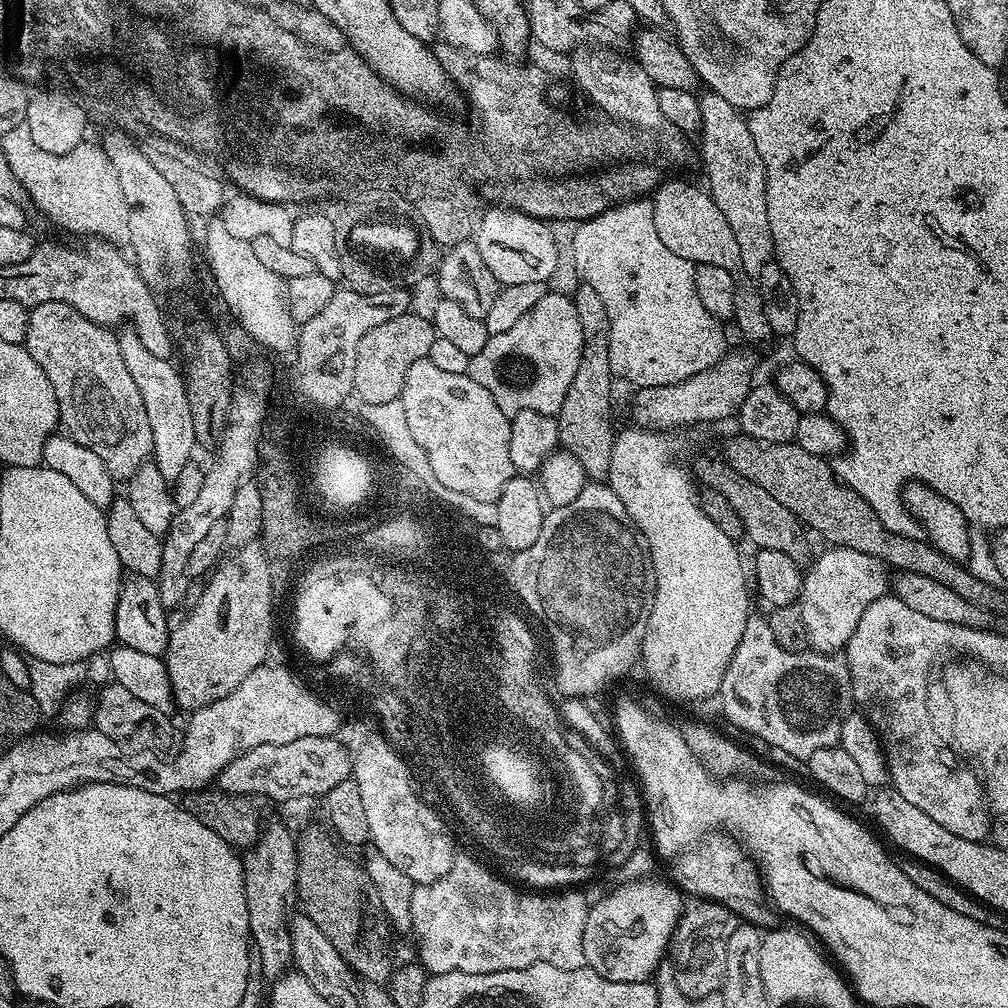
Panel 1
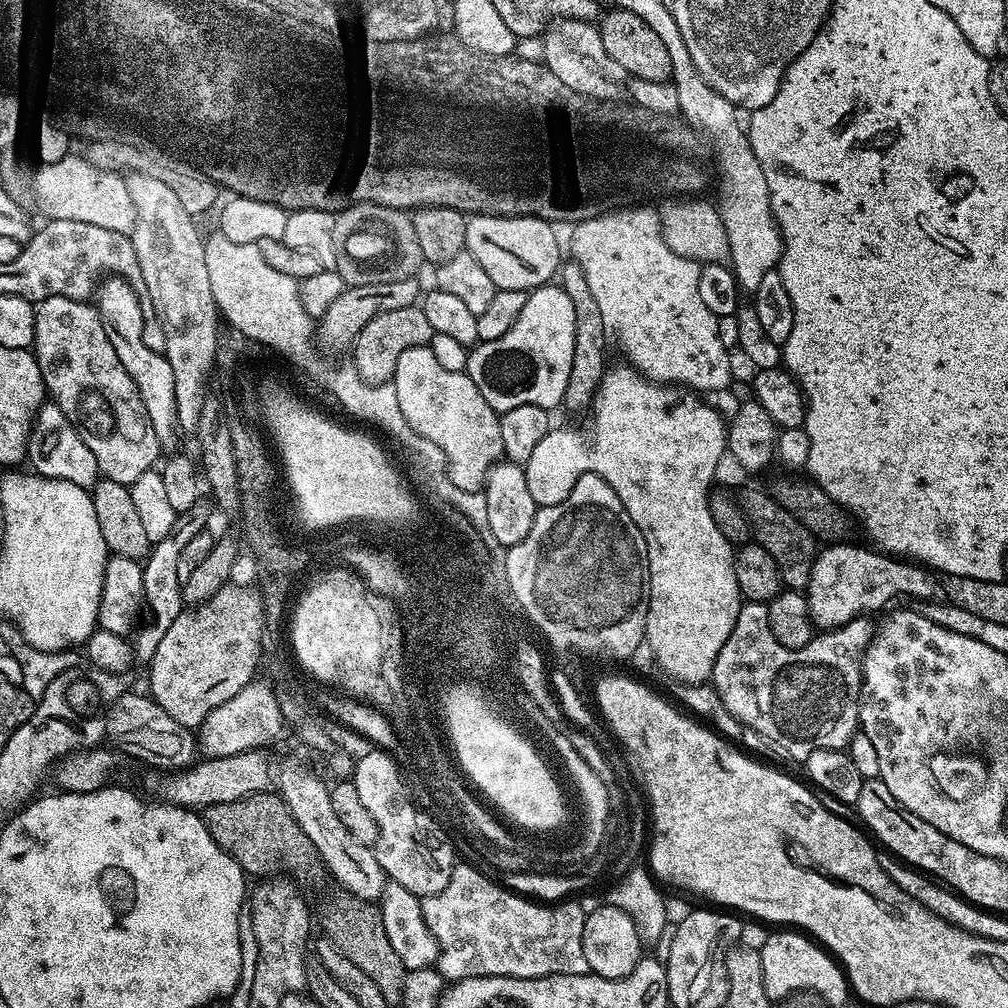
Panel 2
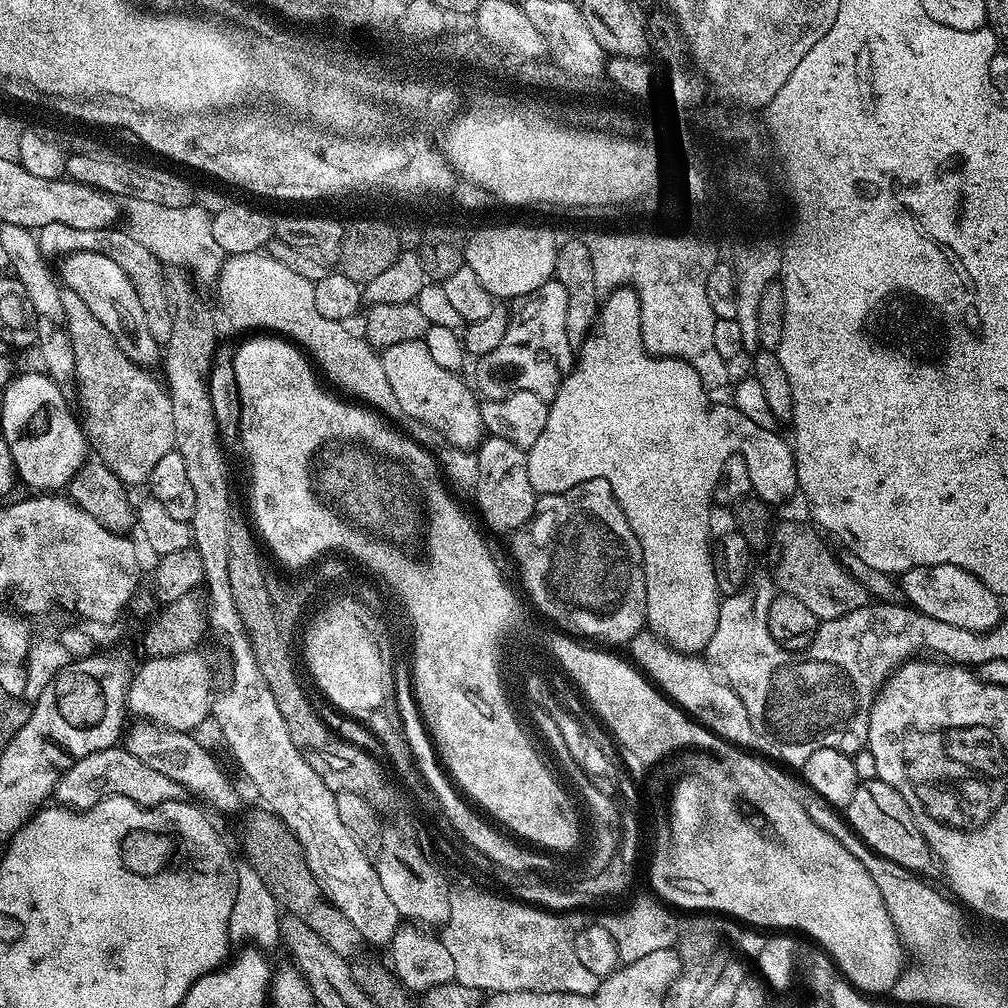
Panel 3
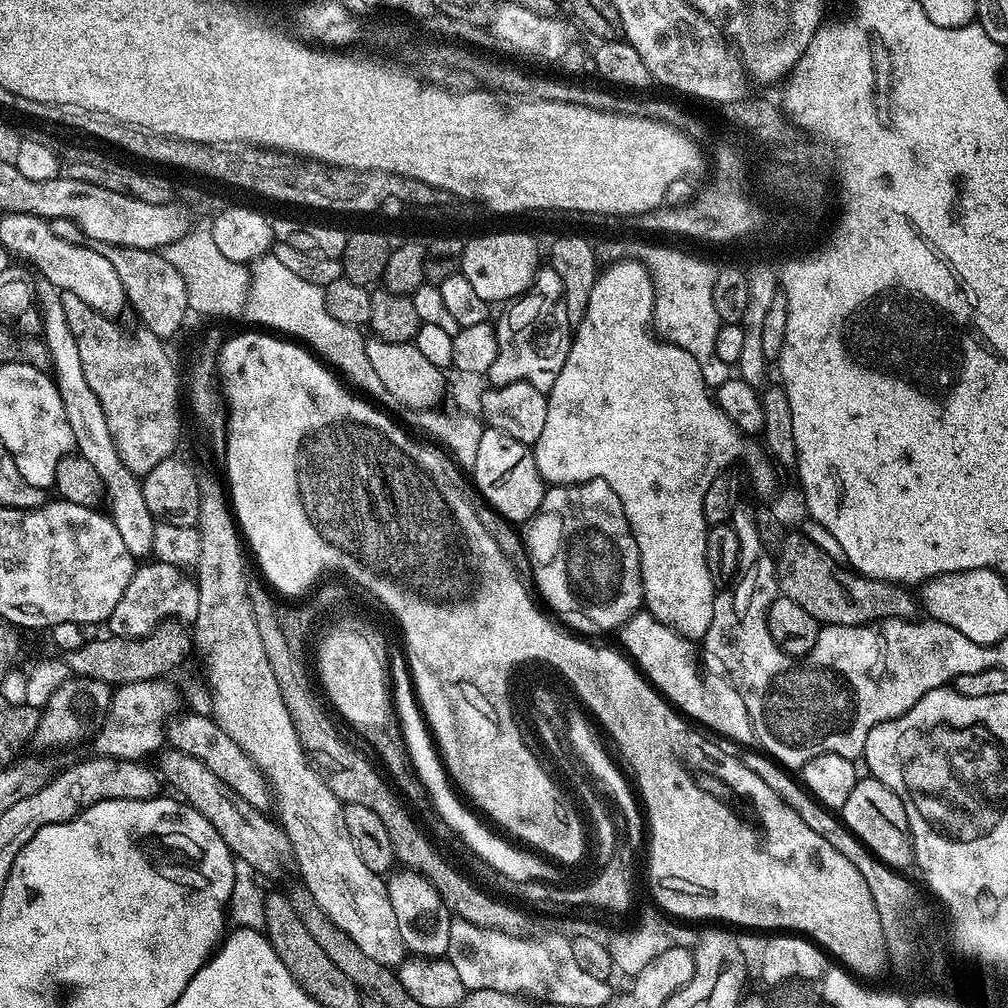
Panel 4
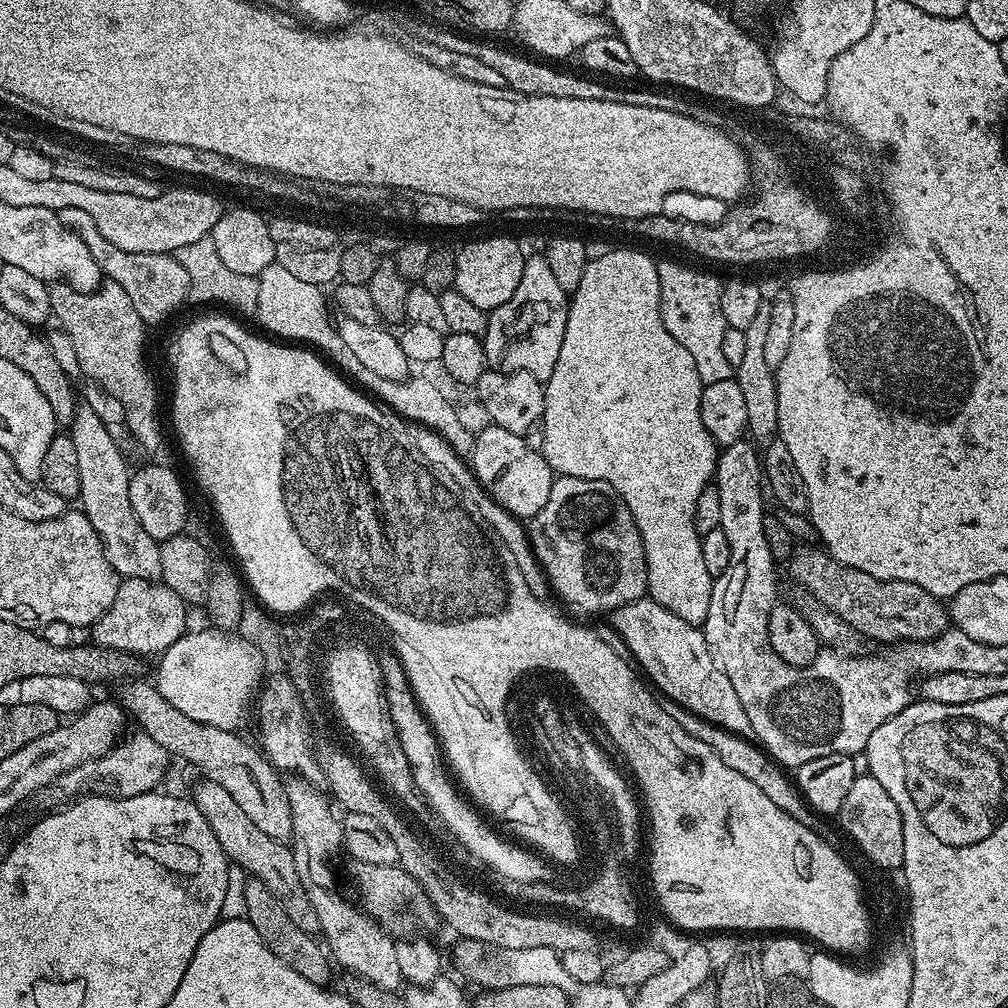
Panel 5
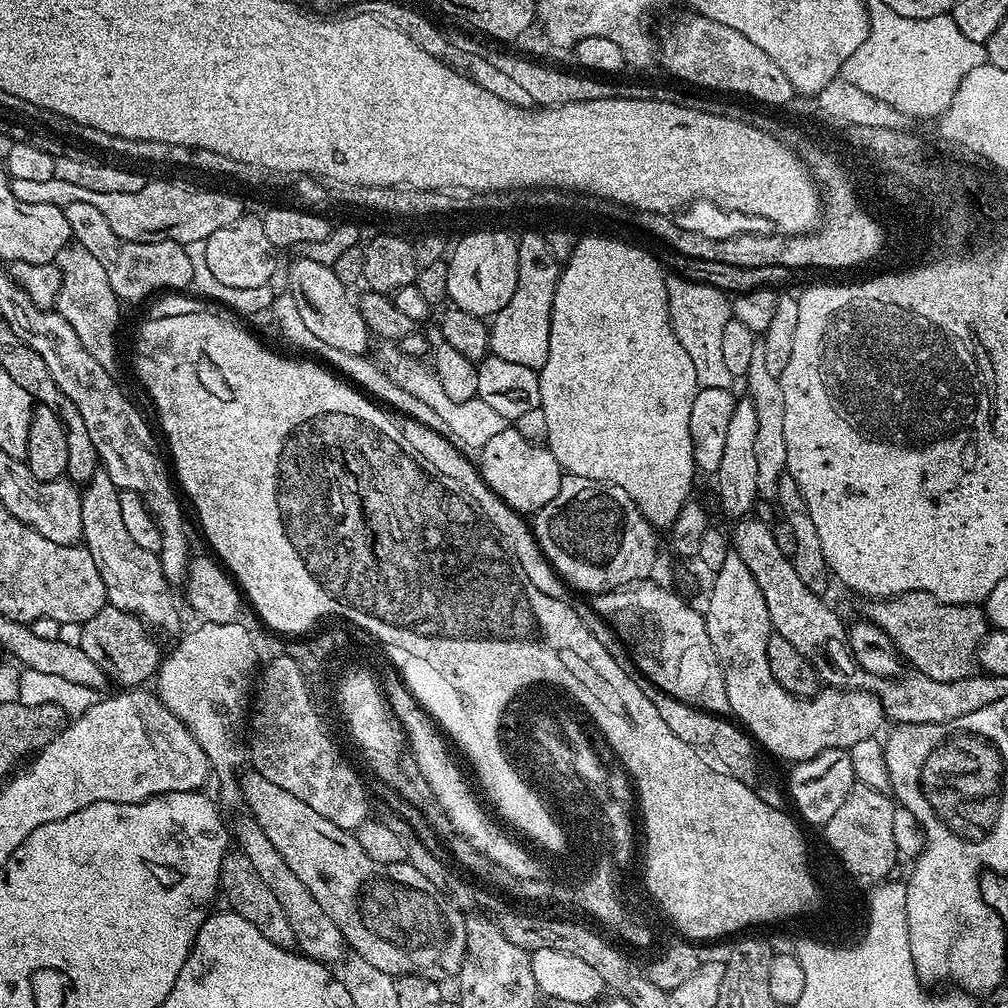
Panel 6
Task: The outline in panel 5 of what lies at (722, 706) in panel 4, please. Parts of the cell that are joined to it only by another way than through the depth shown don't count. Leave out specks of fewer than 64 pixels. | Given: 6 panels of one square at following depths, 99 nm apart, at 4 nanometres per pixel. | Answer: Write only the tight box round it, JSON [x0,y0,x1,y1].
[610,598,752,736]

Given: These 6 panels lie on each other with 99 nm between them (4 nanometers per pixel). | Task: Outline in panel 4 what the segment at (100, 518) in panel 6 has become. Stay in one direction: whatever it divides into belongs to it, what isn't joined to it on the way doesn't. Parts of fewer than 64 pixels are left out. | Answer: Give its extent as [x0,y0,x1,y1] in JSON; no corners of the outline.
[36,280,154,558]

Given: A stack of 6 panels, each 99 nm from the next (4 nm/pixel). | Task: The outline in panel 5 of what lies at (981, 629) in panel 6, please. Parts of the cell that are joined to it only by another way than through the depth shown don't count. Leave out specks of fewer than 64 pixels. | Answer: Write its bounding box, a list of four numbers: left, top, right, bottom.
[790,547,950,646]

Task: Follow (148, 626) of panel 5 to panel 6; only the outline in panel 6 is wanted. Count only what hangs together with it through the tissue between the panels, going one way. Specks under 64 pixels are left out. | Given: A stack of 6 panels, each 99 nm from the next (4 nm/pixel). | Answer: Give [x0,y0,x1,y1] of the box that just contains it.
[80,604,162,688]

